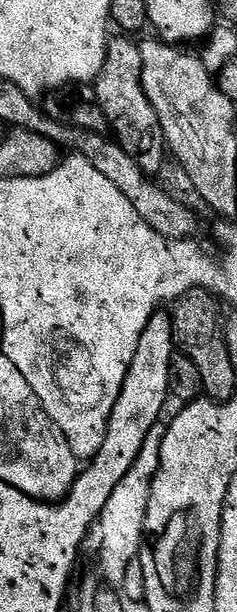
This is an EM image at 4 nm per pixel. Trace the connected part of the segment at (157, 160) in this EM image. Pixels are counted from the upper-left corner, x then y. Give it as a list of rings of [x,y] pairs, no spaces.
[[[116,34],[116,37],[107,41],[104,49],[104,61],[102,70],[94,81],[96,97],[102,106],[102,114],[106,114],[111,135],[117,144],[134,158],[134,162],[144,172],[156,174],[156,171],[164,164],[166,157],[166,145],[164,131],[158,122],[158,114],[146,98],[142,86],[142,56],[140,44],[131,35]]]

